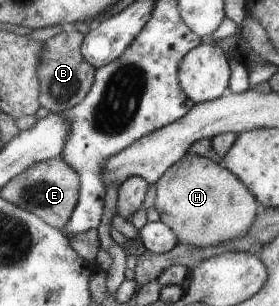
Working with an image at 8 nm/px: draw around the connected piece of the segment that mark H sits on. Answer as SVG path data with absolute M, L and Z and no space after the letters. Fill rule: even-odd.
M186 154L156 183L155 209L182 243L205 248L230 242L249 233L262 207L237 176L213 159Z

